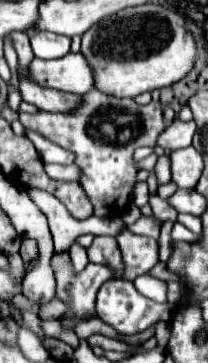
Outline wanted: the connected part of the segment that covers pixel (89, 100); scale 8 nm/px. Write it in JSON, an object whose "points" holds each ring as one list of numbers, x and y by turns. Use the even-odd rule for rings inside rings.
{"points":[[99,89,85,93,81,105,71,111,19,113,19,121,23,123,23,127,39,131,49,141,77,155,75,163,83,171,81,187,89,195,97,217,121,215,135,187,137,169,133,167,133,151,137,147,153,147,157,143,157,137,165,129,159,103,151,101,147,105,139,105,135,103,135,99,105,95]]}

